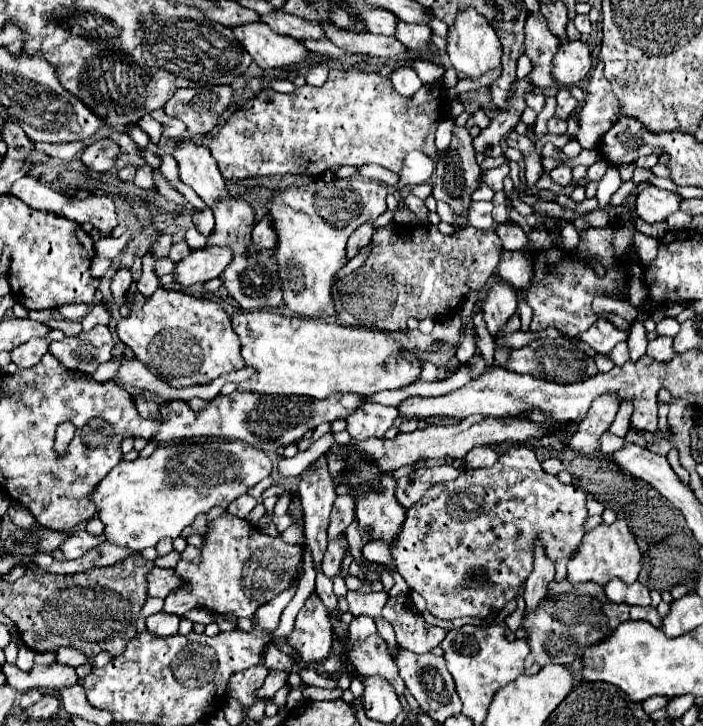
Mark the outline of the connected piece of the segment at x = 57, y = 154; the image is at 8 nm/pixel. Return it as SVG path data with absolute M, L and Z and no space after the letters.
M34 142L35 149L47 153L52 159L70 162L85 149L82 142L55 143Z

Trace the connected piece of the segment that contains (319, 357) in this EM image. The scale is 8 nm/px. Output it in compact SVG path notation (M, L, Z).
M249 311L233 313L231 317L233 331L241 339L241 355L247 367L253 367L255 373L237 385L239 393L257 393L257 395L307 395L315 399L325 399L331 393L359 393L373 395L383 389L399 389L418 380L421 373L421 360L409 353L393 333L369 331L363 327L343 327L337 323L285 317L271 311Z

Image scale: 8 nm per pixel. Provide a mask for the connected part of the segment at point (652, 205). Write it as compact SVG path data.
M647 187L637 195L637 213L647 223L665 221L671 213L679 211L683 197L673 191L665 191L659 187Z

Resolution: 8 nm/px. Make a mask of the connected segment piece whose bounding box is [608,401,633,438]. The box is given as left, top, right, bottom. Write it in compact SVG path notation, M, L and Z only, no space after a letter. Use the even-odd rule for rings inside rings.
M629 401L623 402L618 409L611 427L609 427L609 432L624 438L630 429L630 418L633 412L633 405Z

